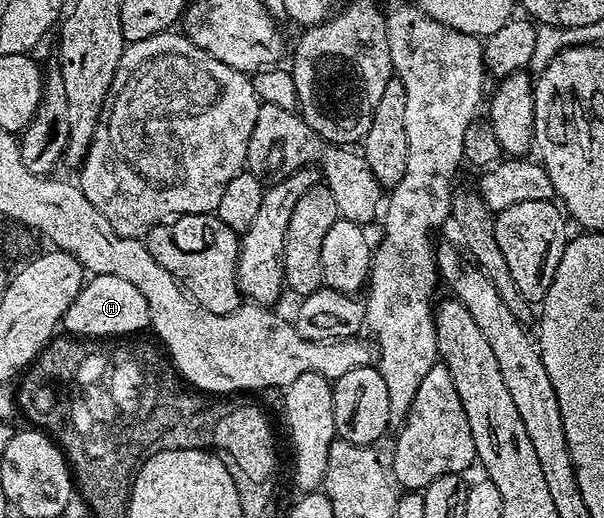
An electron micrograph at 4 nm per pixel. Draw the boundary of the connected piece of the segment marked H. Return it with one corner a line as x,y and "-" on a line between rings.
95,274
90,283
83,286
82,291
70,303
68,310
62,315
60,323
67,327
74,337
130,337
133,331
141,327
149,328
150,317
148,301
136,286
124,277

